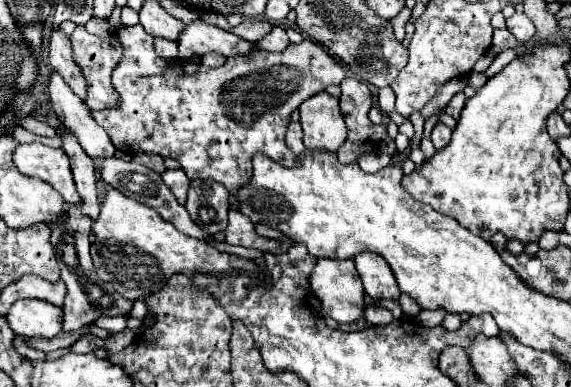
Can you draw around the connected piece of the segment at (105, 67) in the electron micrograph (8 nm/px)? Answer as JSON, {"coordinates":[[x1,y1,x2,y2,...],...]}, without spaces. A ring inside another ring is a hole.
{"coordinates":[[79,25,73,35,71,35,71,45,73,45,73,59,75,63,81,67,85,81,87,81,87,99,85,105,89,109,107,109,107,107,115,107,117,105,117,91,111,85,111,73,117,67,121,55,123,55,123,47,119,43,117,35,109,35,109,37,97,37,91,35,83,25]]}

